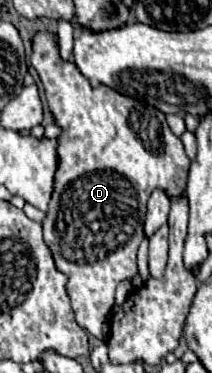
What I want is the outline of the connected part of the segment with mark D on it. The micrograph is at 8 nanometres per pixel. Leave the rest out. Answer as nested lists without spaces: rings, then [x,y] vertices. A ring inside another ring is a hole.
[[[35,32],[31,66],[37,70],[45,86],[47,108],[53,114],[55,124],[61,128],[61,134],[57,136],[59,162],[49,212],[43,220],[43,238],[53,254],[57,270],[67,276],[67,296],[71,298],[77,324],[89,334],[101,338],[103,316],[113,306],[117,284],[123,280],[133,280],[137,276],[135,256],[137,246],[143,240],[147,198],[155,188],[167,190],[169,196],[185,190],[189,158],[183,152],[181,140],[169,130],[165,114],[161,110],[155,110],[153,106],[147,106],[135,98],[123,96],[103,84],[93,88],[77,70],[73,60],[61,58],[55,34]]]

